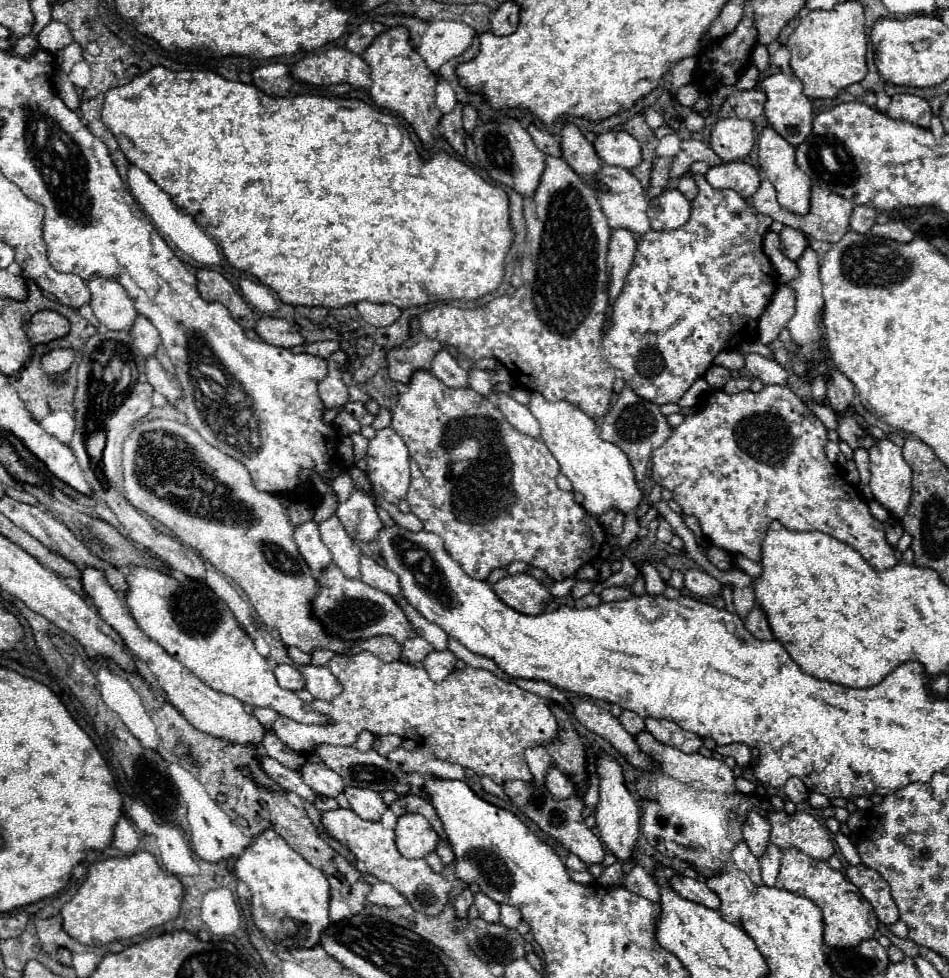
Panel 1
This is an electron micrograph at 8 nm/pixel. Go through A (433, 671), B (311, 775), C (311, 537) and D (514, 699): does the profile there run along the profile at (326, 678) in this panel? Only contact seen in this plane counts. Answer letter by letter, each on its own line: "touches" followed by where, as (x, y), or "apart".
A: apart
B: apart
C: apart
D: touches (337, 681)

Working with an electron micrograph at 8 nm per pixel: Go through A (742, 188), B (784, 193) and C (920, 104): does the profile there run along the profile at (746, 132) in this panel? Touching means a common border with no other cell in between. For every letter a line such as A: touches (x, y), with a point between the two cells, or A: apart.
A: touches (734, 160)
B: touches (755, 141)
C: apart

